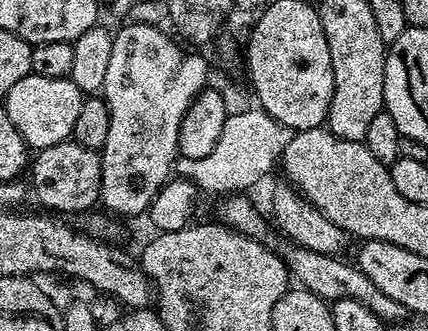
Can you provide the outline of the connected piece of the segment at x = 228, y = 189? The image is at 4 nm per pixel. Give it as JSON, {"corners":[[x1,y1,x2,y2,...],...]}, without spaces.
{"corners":[[260,108,252,109,230,113,225,120,225,126,223,126,219,142,211,153,205,156,205,158,199,159,179,156,176,162,174,162,174,173,180,178,185,178,190,182,196,183,204,193,205,191,219,192,218,194,245,192,251,189,249,187,261,181,273,166,276,167,277,161,280,159,287,144,294,138,296,131,279,125,264,110]]}

